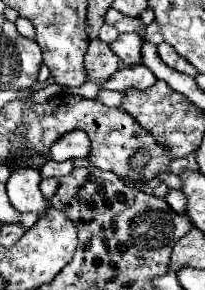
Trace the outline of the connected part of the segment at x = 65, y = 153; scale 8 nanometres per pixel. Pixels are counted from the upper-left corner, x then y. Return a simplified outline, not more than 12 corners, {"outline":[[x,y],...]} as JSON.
{"outline":[[71,131],[51,147],[53,161],[83,159],[91,151],[83,131]]}

